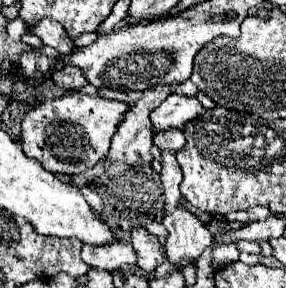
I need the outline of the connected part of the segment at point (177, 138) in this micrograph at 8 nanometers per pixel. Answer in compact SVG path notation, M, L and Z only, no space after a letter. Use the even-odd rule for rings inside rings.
M170 127L166 131L154 131L154 145L160 149L160 151L180 151L186 143L186 137L184 137L184 131L178 129L178 127Z

